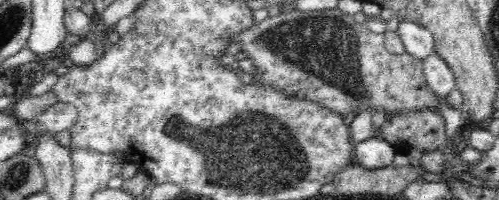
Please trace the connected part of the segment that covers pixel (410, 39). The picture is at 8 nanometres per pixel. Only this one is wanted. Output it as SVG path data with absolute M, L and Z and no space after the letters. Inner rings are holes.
M400 20L396 32L401 36L403 48L409 55L424 60L434 52L433 34L418 22Z

